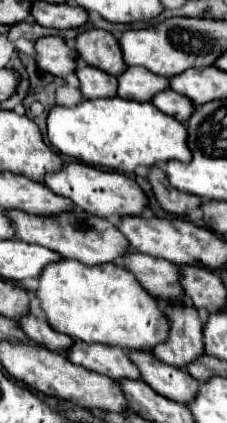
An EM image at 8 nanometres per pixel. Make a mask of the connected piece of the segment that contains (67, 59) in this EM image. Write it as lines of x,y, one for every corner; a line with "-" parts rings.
41,37
35,41
37,65
57,77
67,77
77,69
77,51
69,49
63,37

